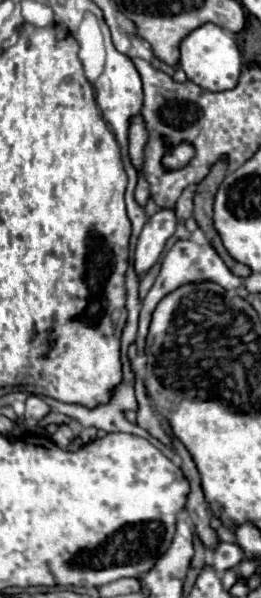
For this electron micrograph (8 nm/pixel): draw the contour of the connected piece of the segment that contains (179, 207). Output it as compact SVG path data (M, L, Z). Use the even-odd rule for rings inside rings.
M194 186L186 188L182 192L182 196L180 196L180 200L176 202L174 210L176 210L176 216L178 216L180 222L184 222L184 220L188 220L192 216L192 196L194 196Z

